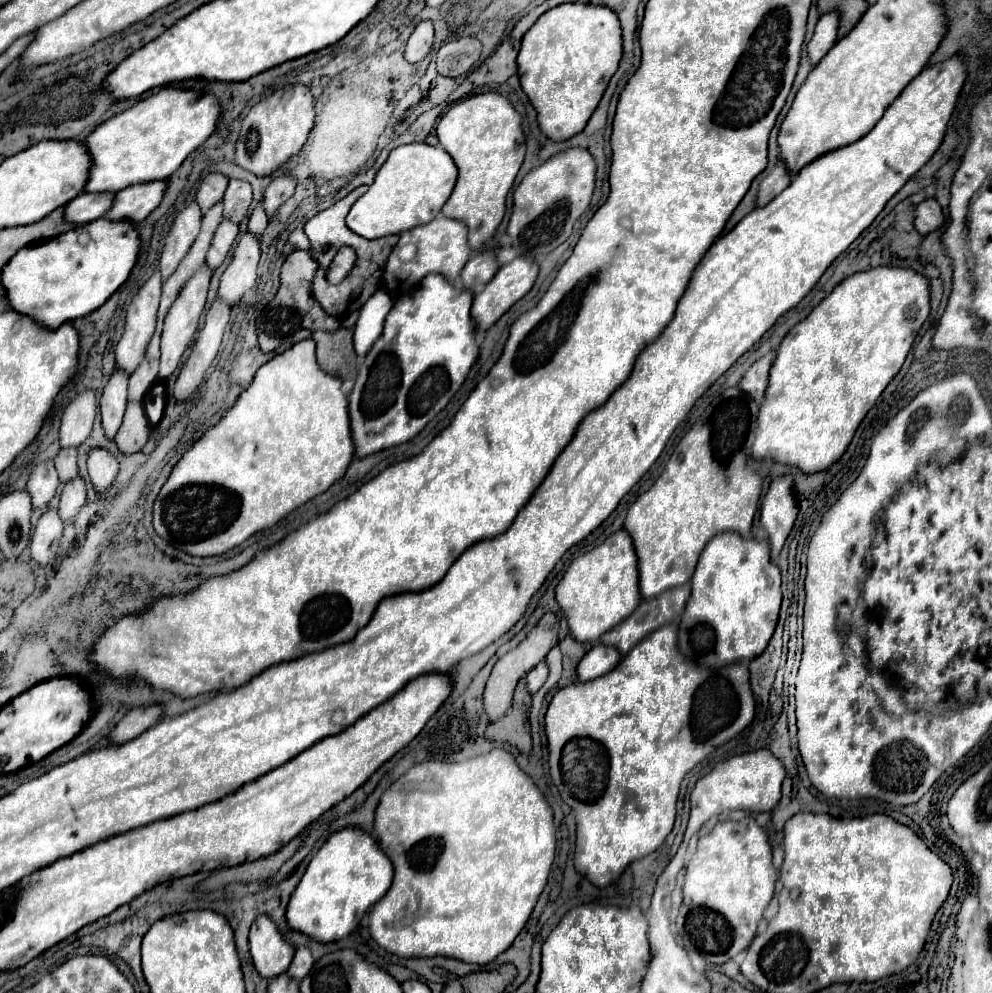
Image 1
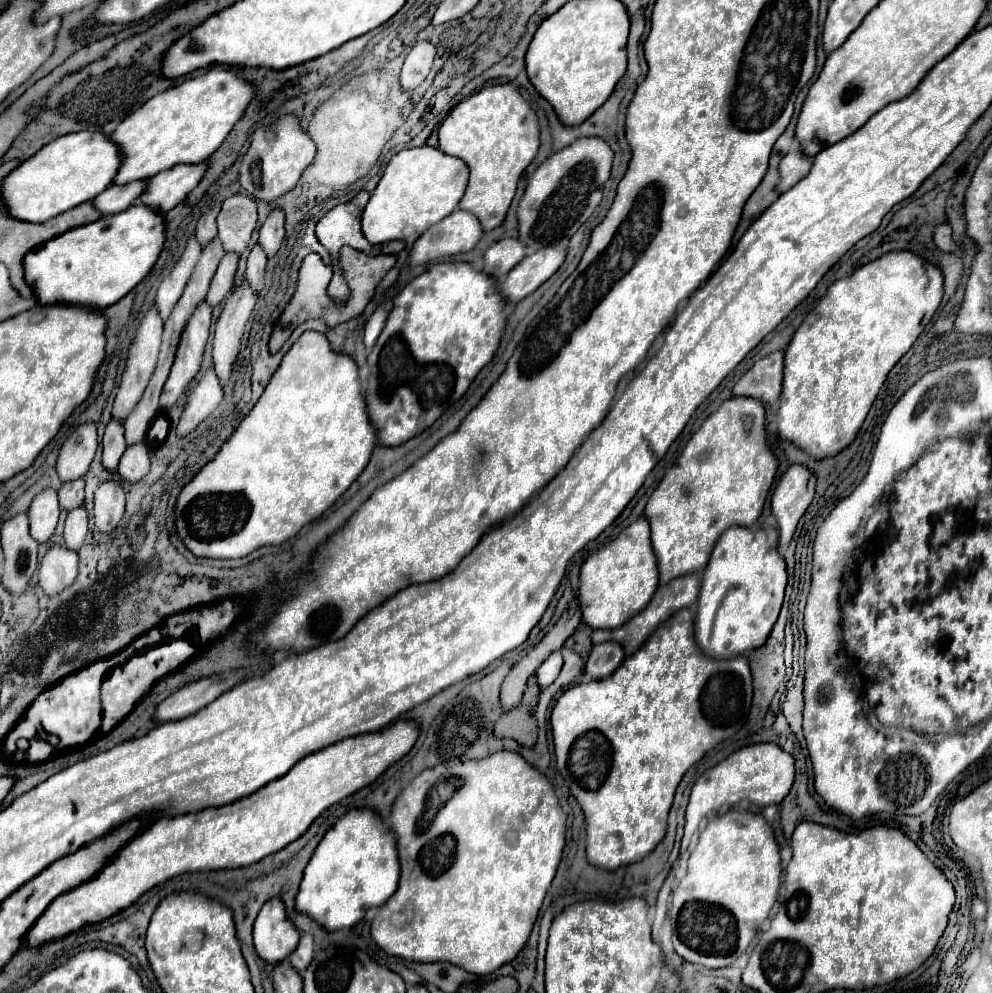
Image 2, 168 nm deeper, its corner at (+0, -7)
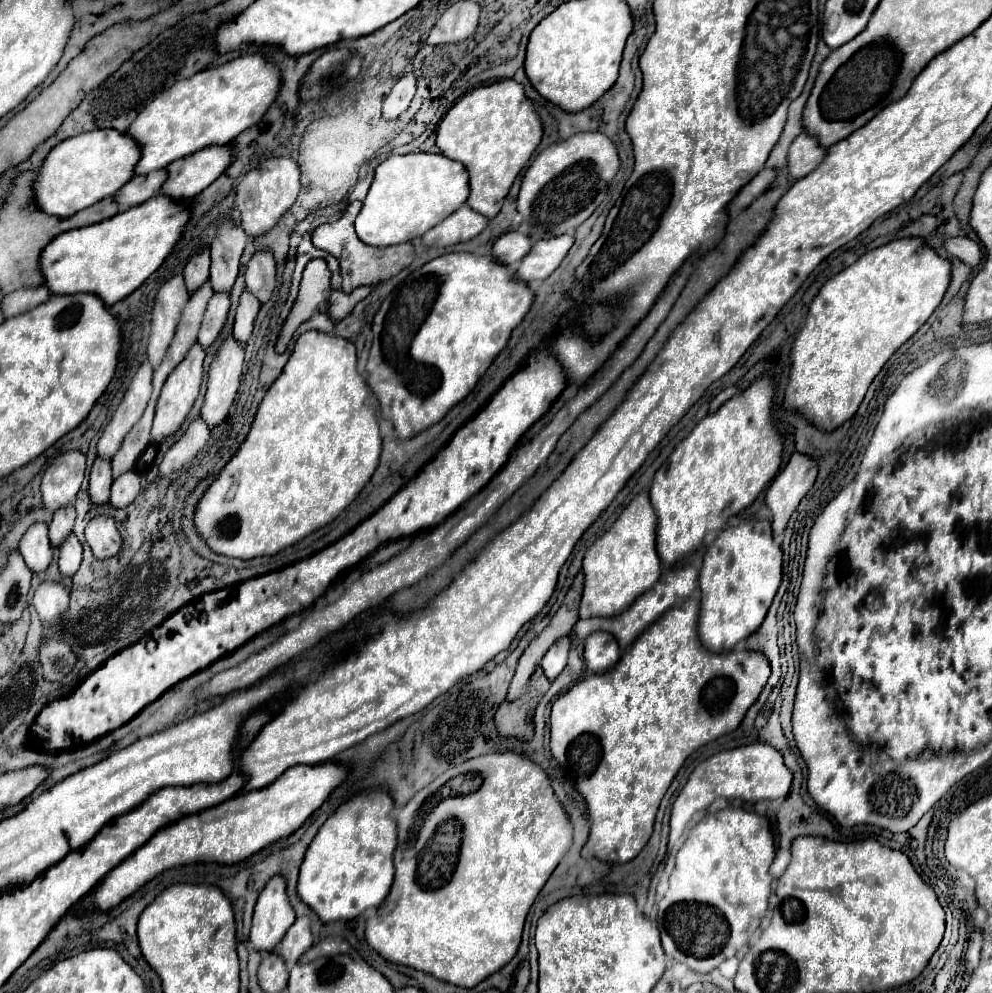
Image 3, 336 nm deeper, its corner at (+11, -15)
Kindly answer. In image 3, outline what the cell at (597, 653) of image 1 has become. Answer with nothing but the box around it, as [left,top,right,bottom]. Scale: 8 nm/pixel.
[585,633,621,673]

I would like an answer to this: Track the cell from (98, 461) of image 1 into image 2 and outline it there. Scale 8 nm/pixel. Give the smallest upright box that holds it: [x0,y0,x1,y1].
[94,481,124,535]

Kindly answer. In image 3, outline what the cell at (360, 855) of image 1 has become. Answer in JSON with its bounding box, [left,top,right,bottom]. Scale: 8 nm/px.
[297,791,395,923]

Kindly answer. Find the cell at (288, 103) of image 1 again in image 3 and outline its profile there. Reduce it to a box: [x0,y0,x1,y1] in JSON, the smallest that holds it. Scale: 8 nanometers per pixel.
[235,157,299,235]

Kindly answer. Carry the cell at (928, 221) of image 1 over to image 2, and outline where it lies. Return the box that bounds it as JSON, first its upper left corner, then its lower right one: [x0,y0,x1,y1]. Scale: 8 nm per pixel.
[934,223,962,253]

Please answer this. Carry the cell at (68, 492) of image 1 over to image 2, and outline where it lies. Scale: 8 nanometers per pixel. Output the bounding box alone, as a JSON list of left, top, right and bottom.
[64,507,88,551]

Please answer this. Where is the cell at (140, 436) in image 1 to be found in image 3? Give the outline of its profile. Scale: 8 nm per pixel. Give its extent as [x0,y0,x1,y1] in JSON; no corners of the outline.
[109,471,141,507]

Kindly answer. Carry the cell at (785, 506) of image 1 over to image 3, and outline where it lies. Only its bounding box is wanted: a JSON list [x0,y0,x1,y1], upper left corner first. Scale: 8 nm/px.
[765,453,817,539]

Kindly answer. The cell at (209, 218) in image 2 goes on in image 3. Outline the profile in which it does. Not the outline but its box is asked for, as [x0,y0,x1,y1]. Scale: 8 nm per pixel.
[183,247,209,291]

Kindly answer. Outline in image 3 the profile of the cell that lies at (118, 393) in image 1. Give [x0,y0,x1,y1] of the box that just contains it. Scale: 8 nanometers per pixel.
[89,457,113,505]

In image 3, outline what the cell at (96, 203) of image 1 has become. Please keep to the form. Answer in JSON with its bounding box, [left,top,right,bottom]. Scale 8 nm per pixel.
[113,171,163,209]

